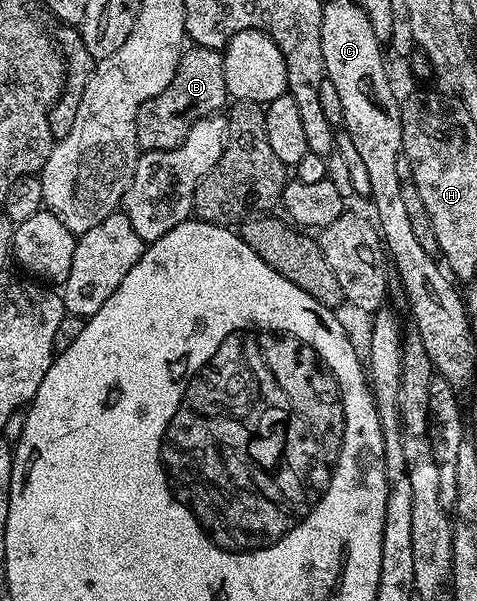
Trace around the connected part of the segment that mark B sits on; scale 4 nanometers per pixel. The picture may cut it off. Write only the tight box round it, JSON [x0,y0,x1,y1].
[136,48,229,151]

